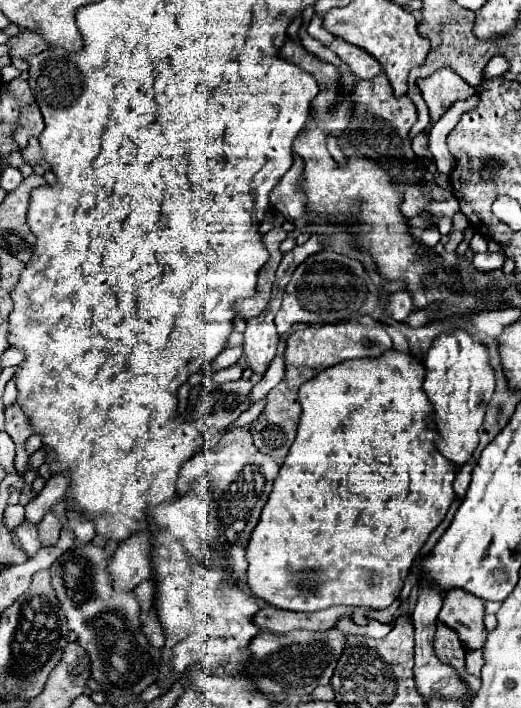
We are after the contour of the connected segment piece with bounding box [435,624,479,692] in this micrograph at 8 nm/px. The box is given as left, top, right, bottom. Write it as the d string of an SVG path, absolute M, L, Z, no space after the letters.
M445 624L437 626L435 652L441 662L455 666L455 670L461 674L461 678L471 686L471 692L475 692L479 688L479 678L465 672L465 646L459 642L459 636L455 634L455 630L447 628Z

